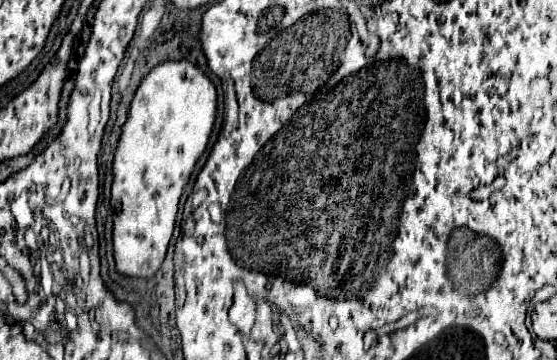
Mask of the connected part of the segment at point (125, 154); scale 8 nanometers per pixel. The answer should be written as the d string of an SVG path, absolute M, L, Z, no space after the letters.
M165 61L145 75L135 91L125 125L113 159L113 255L115 269L121 275L149 279L157 273L165 259L169 239L175 227L175 215L179 209L181 193L193 173L195 163L207 147L213 123L215 123L217 95L209 77L189 61Z

